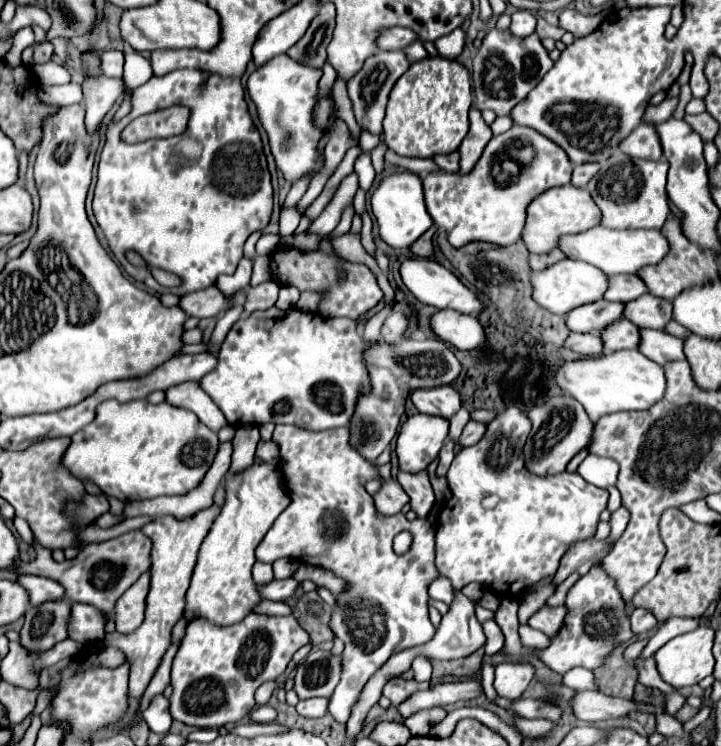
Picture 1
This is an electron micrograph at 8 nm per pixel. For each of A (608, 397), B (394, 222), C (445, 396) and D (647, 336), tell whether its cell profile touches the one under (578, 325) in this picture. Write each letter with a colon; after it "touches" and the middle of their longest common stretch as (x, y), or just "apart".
A: apart
B: apart
C: apart
D: apart

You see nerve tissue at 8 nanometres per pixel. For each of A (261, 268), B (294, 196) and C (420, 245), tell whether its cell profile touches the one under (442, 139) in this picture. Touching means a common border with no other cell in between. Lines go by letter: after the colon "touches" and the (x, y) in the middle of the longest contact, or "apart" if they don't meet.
A: apart
B: apart
C: apart

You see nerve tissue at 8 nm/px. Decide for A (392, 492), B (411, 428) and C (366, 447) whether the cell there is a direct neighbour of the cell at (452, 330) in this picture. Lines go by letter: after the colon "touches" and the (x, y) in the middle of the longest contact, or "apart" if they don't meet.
A: apart
B: apart
C: touches (443, 341)

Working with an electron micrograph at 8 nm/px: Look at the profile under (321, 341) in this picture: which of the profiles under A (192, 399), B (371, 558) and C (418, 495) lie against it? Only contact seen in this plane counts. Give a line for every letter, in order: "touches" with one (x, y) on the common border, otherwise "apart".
A: touches (213, 401)
B: touches (309, 429)
C: apart

